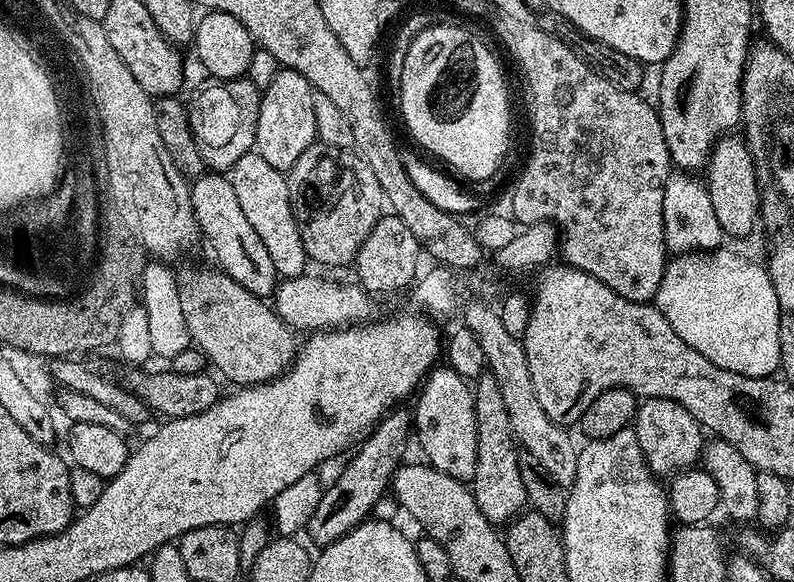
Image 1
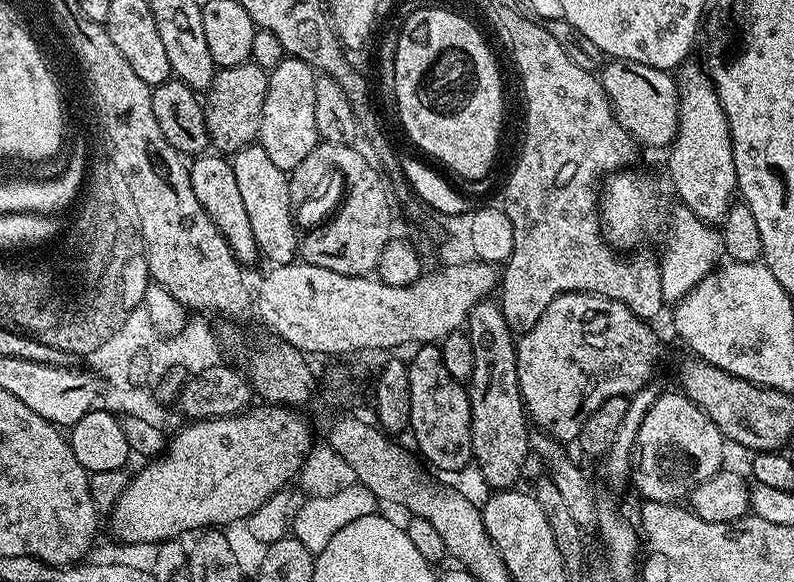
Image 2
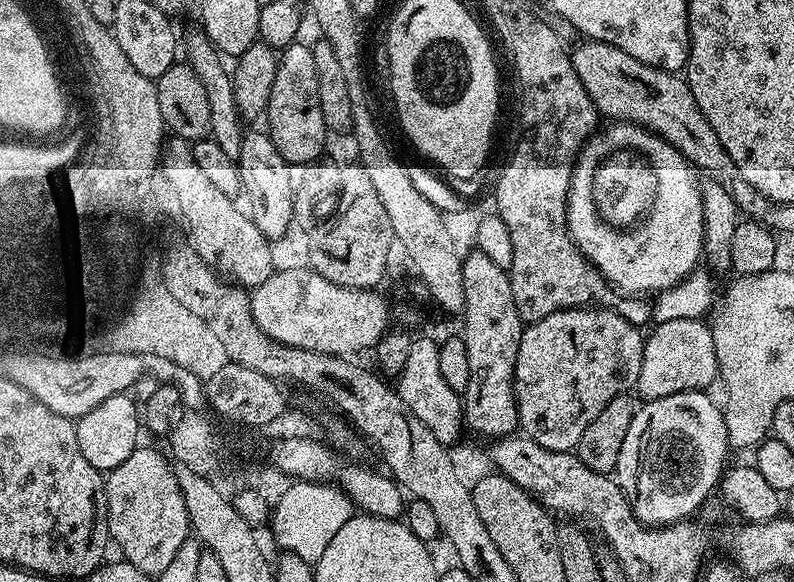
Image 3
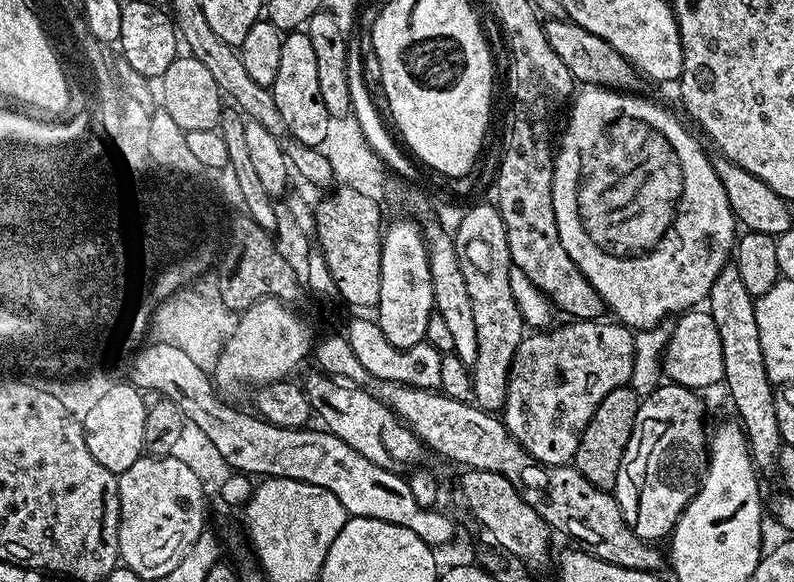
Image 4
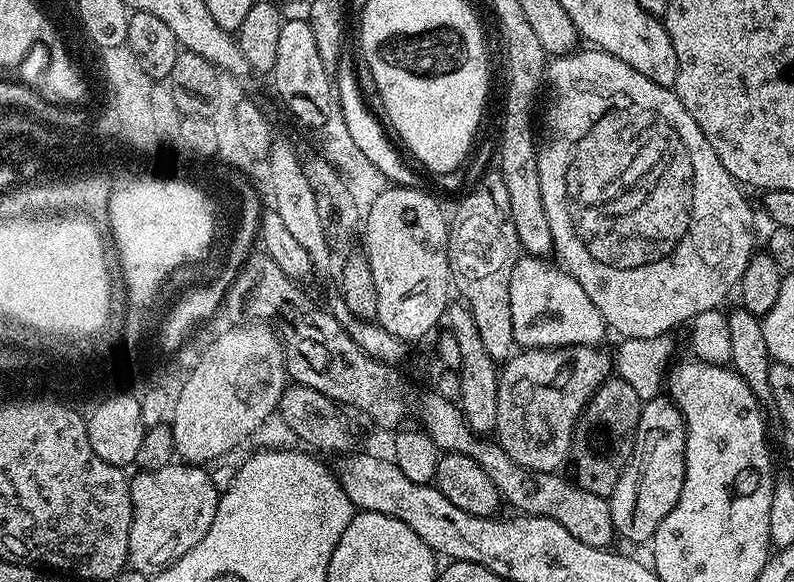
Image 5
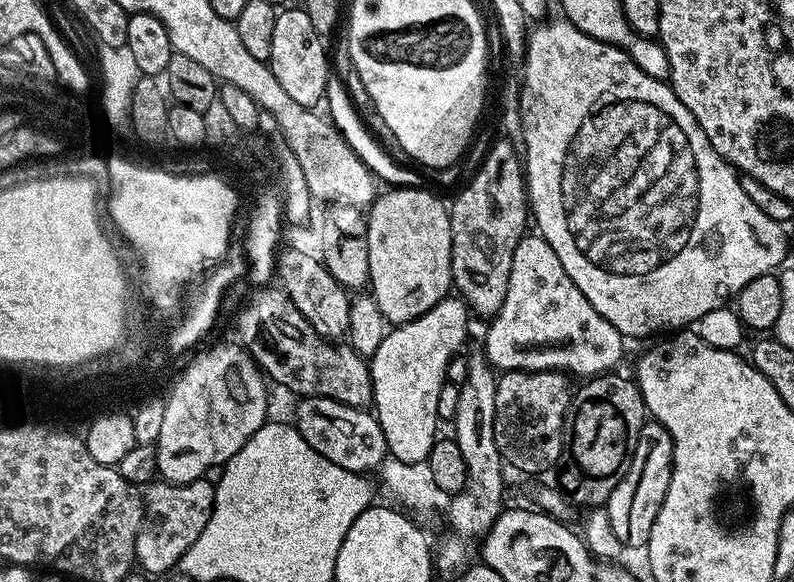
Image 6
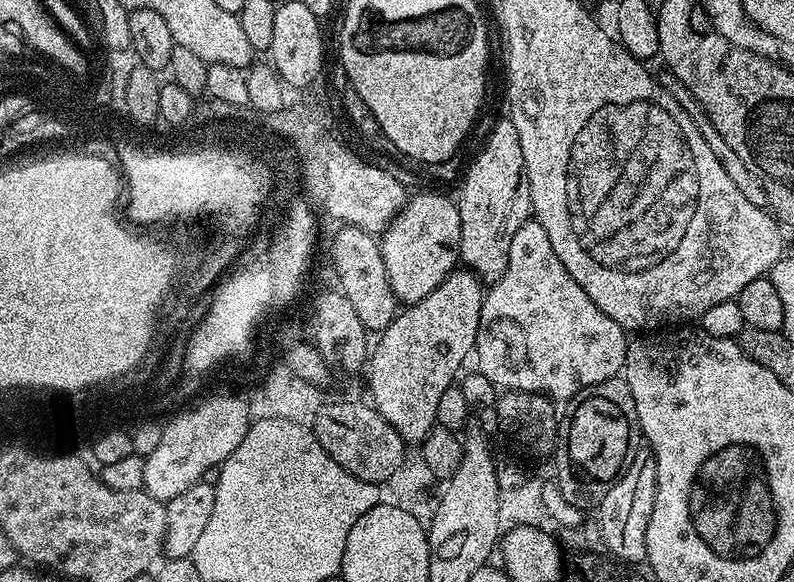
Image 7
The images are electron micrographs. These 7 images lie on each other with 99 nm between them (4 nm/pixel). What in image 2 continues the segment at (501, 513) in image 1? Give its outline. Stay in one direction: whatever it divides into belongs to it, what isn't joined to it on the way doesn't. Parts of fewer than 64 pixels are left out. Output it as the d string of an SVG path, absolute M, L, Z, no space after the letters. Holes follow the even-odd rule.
M487 298L476 304L468 315L466 331L474 349L474 374L466 387L472 415L472 459L478 465L489 489L513 487L524 468L524 459L530 456L530 430L520 396L516 369L514 333L506 326L502 310L495 299Z

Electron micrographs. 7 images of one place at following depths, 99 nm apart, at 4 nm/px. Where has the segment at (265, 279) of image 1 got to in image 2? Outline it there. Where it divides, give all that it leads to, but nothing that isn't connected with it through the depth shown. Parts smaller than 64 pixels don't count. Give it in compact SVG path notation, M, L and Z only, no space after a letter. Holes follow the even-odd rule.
M201 154L191 161L188 173L190 186L194 186L194 198L198 198L222 238L226 238L236 261L242 266L259 261L260 248L254 242L254 230L250 230L250 217L246 214L246 205L242 203L242 193L238 190L238 178L234 178L231 159L220 154Z

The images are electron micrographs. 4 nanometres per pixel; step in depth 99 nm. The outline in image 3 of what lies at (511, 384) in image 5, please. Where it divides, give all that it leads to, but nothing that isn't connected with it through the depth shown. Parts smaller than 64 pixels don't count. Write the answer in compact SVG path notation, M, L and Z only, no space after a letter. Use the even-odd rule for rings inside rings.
M567 308L527 325L516 363L516 405L523 435L546 450L573 451L582 438L582 430L598 418L602 406L610 398L635 389L645 339L641 329L626 322L626 318L611 308Z

